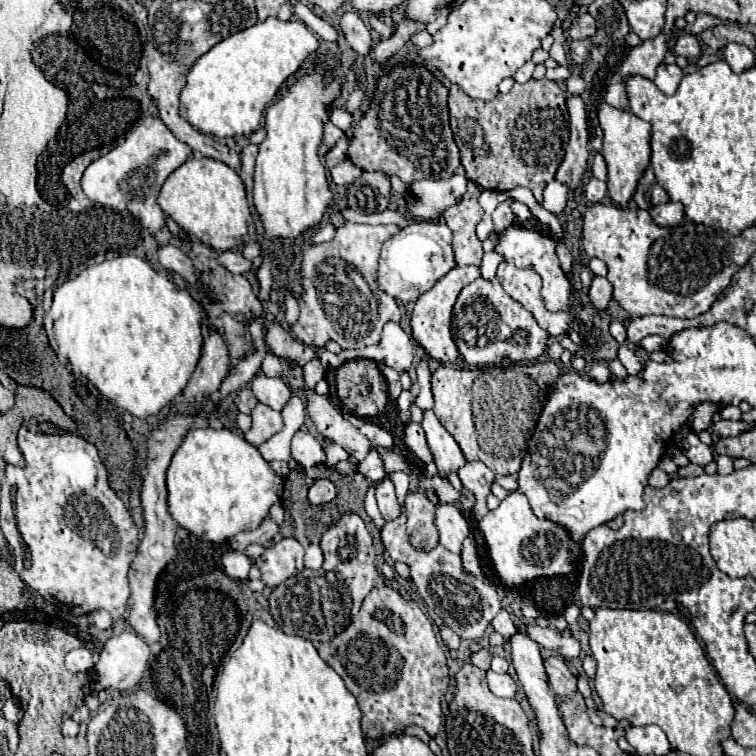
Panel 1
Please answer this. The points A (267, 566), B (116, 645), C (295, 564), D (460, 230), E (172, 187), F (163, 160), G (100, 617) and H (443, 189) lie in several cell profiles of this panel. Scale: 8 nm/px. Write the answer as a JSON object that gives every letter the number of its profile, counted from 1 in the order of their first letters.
{"A":1,"B":2,"C":1,"D":3,"E":4,"F":5,"G":6,"H":7}

